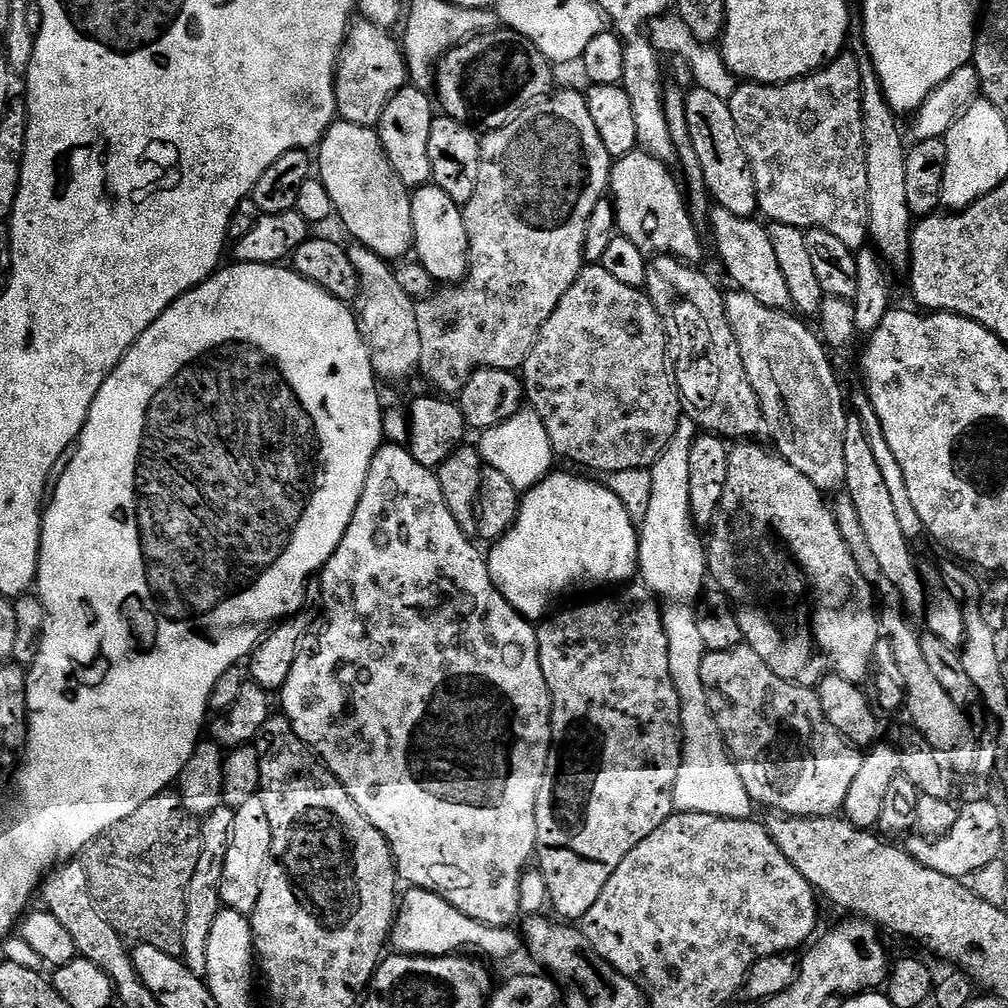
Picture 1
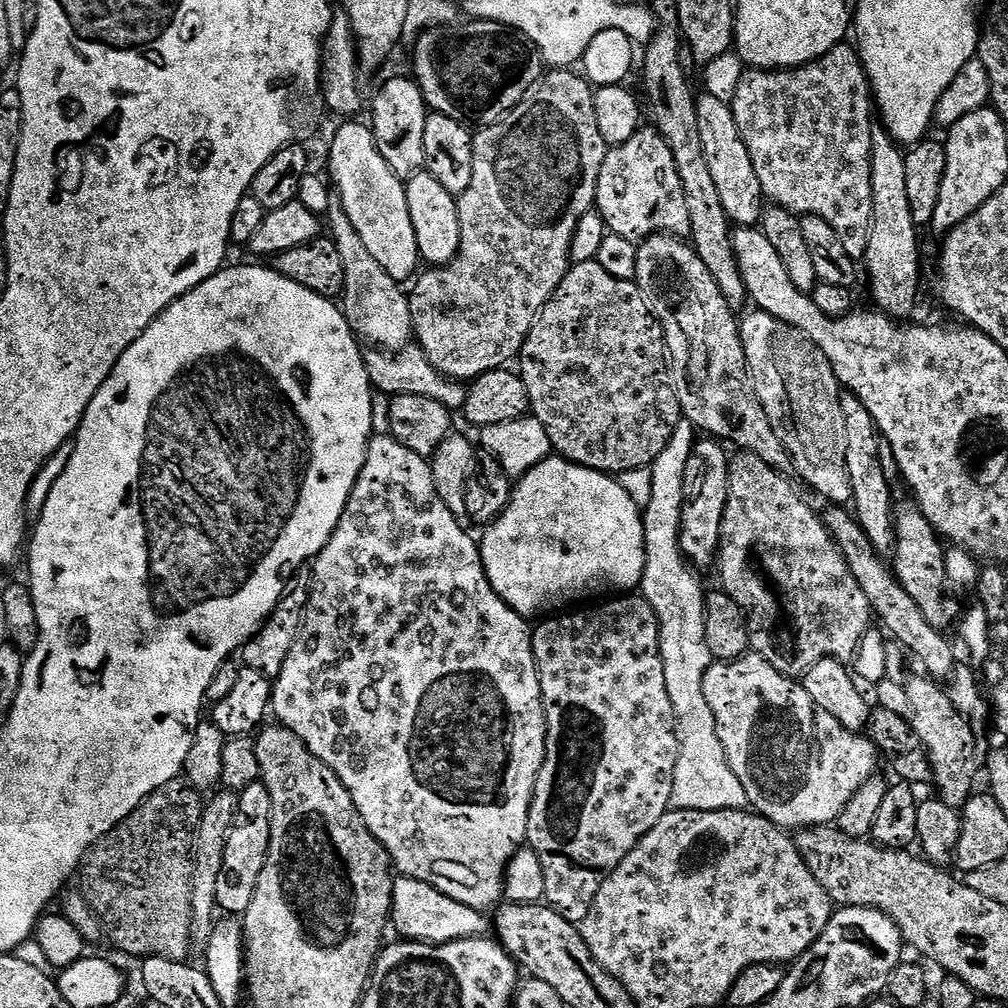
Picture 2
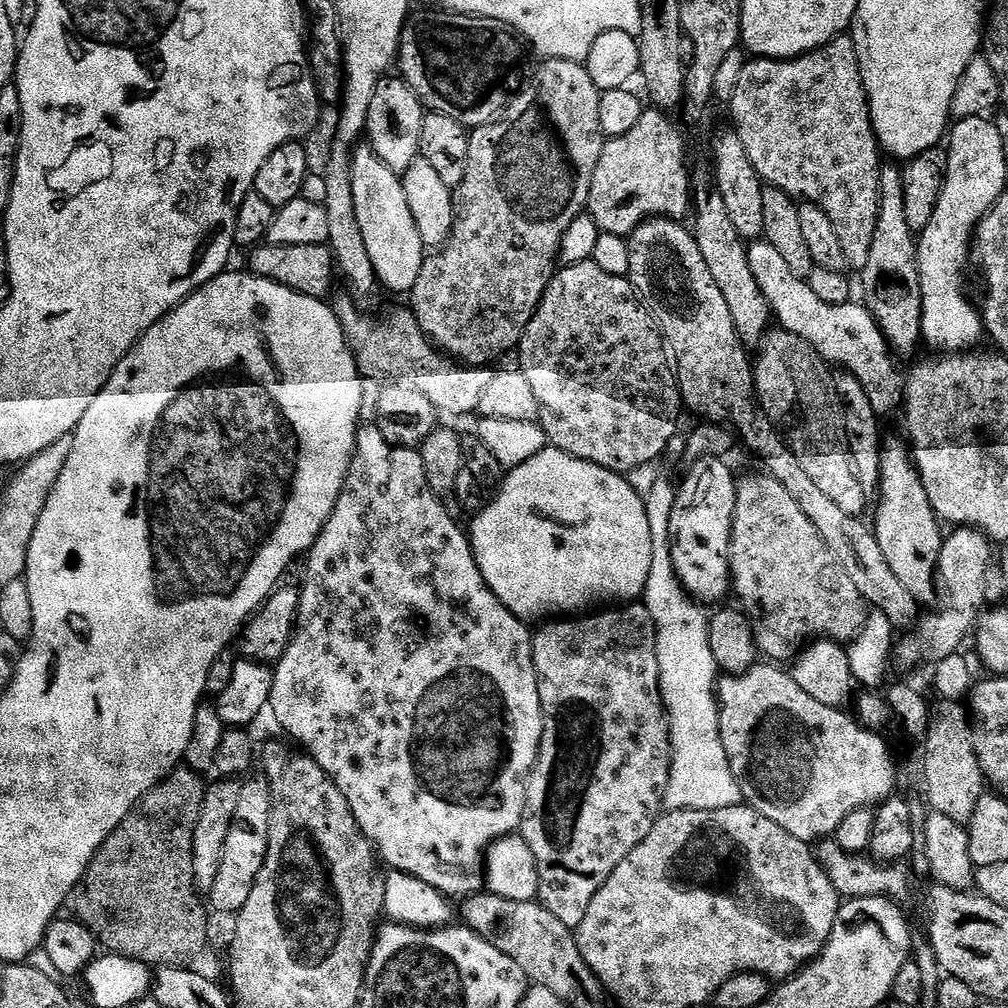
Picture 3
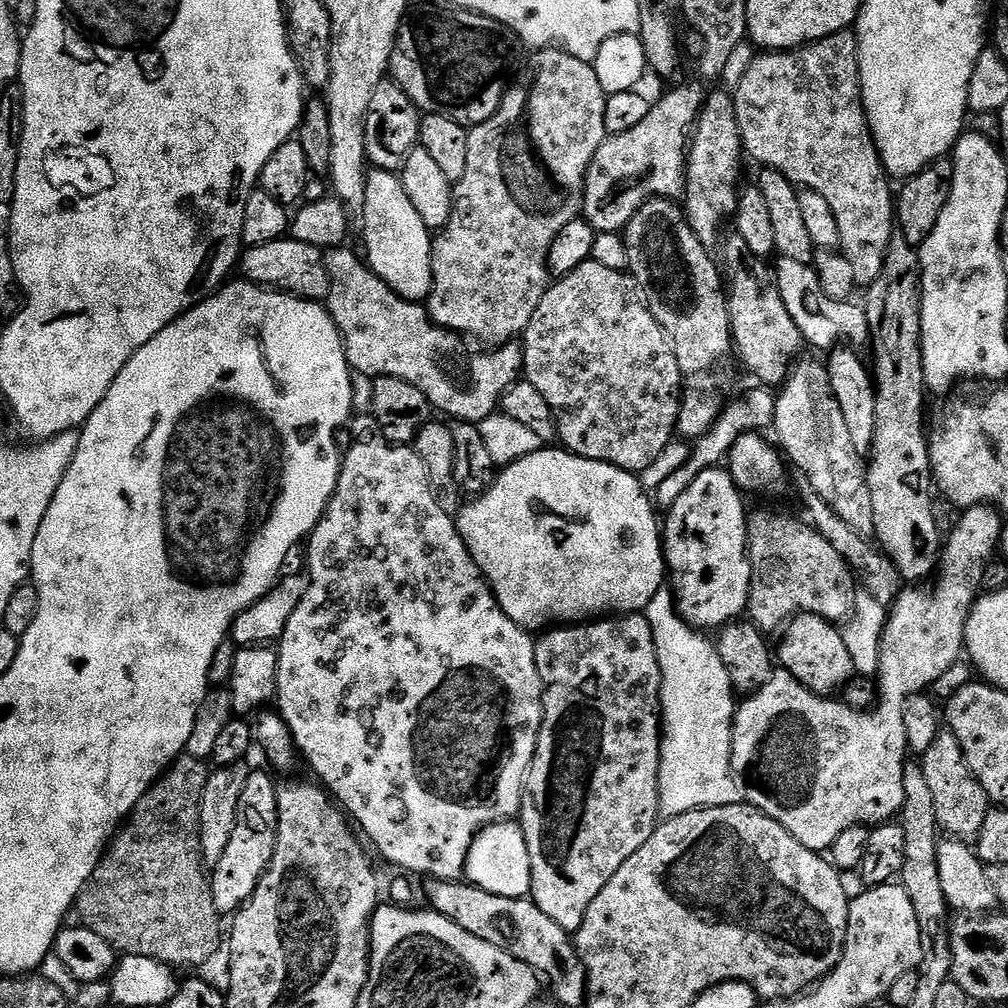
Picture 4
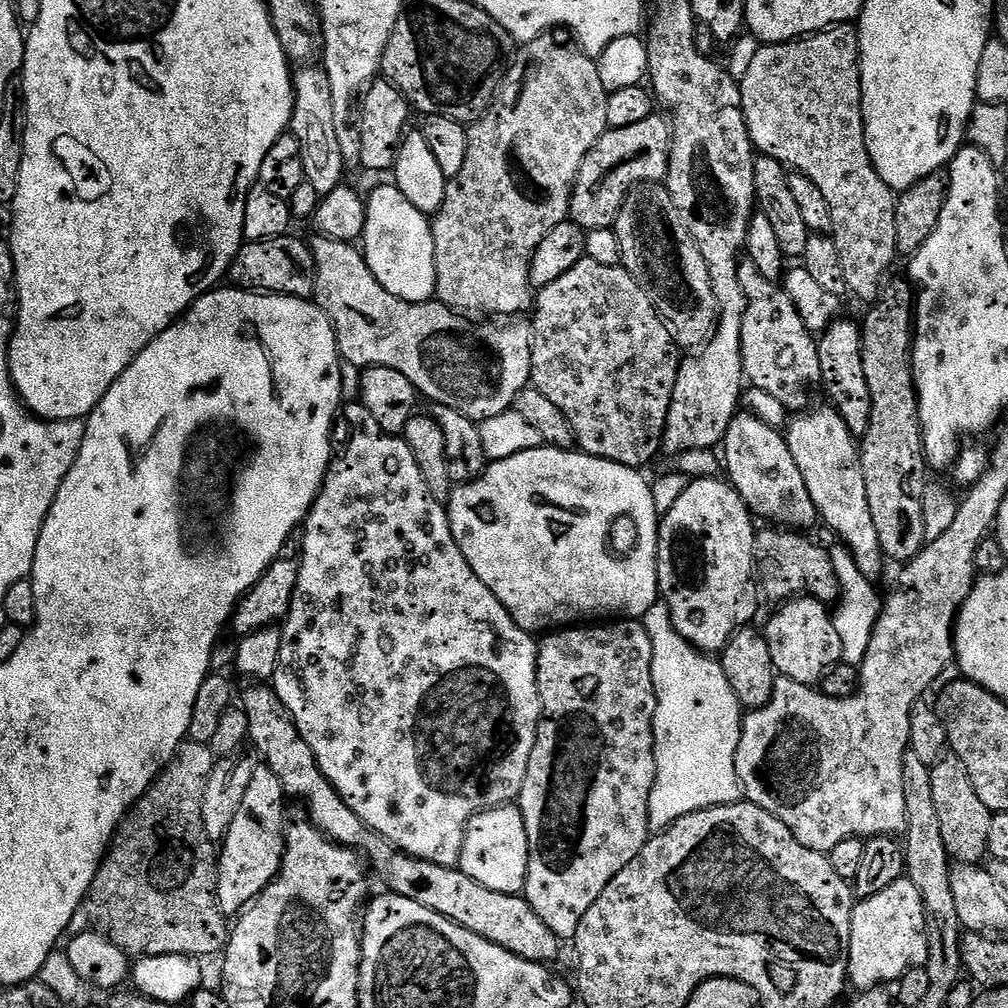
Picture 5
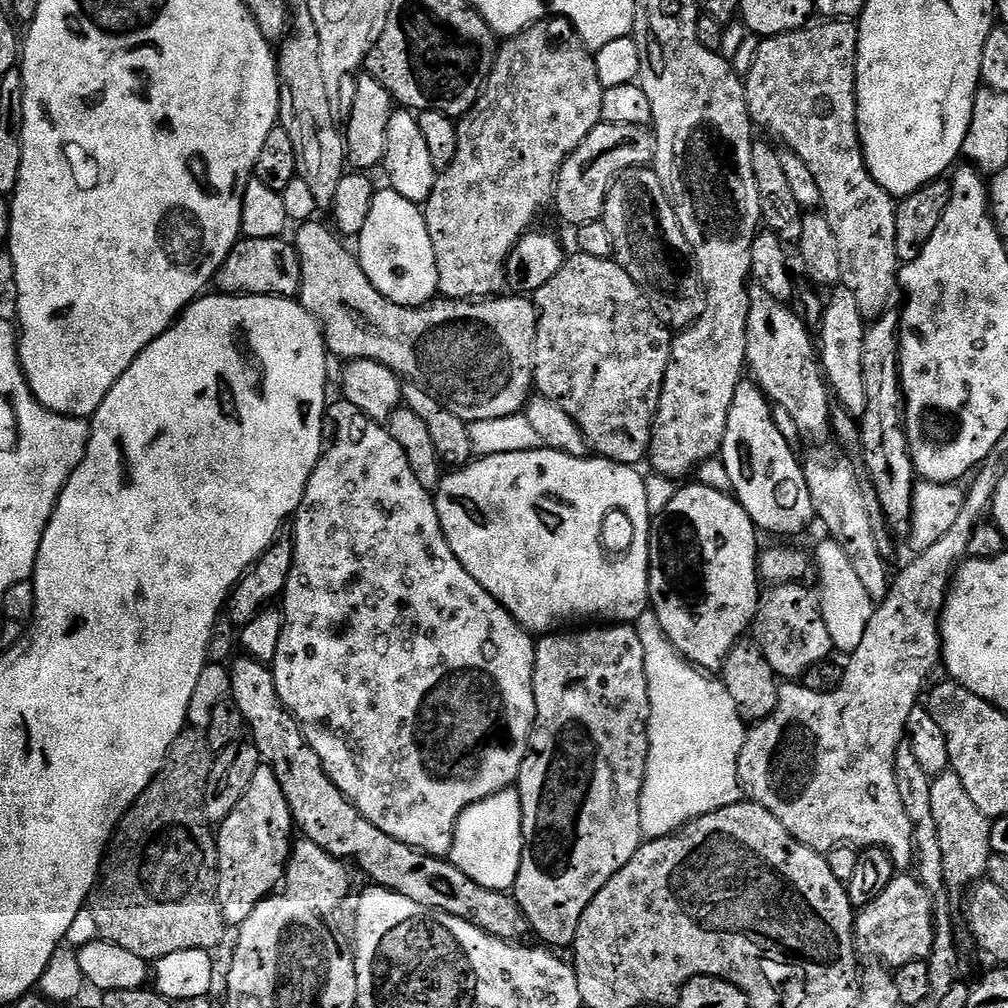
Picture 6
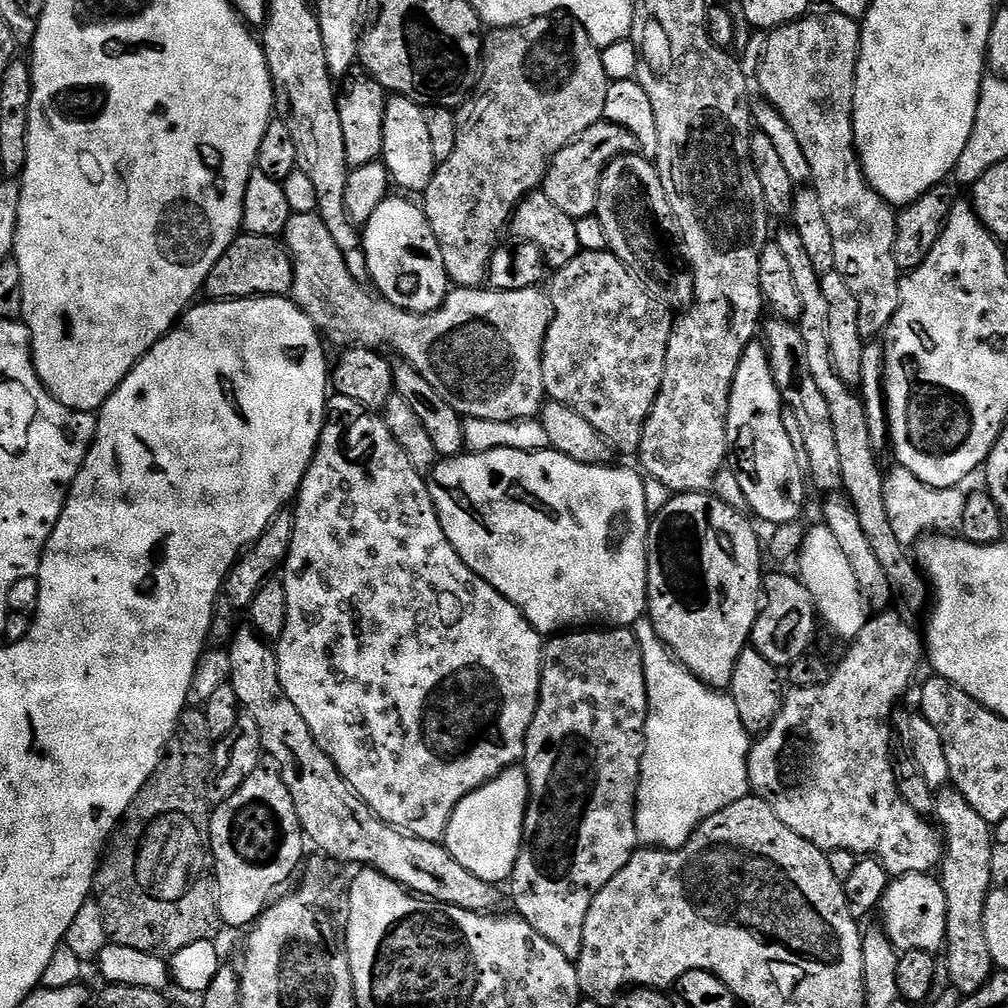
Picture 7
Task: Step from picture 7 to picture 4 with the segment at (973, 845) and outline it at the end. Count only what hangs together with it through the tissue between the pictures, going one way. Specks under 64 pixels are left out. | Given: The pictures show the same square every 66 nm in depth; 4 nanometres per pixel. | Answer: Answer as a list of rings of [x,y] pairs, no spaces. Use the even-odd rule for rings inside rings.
[[[941,730],[930,750],[922,753],[922,767],[926,774],[926,783],[934,797],[936,820],[949,837],[965,842],[975,841],[982,830],[982,822],[990,807],[986,790],[974,778],[970,766],[964,757],[964,748],[960,740],[950,731]]]

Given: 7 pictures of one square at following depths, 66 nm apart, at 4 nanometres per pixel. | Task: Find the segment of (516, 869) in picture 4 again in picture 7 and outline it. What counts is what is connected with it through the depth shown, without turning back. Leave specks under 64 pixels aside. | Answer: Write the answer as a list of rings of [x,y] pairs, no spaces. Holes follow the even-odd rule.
[[[523,767],[506,769],[455,807],[445,832],[445,848],[468,873],[488,883],[505,883],[512,875],[521,850],[528,798],[529,780]]]

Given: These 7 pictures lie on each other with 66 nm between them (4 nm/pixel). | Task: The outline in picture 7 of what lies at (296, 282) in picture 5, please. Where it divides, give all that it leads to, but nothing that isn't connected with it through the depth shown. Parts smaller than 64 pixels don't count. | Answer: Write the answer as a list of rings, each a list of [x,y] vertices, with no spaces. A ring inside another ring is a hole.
[[[241,234],[218,258],[214,270],[206,278],[202,289],[209,301],[250,300],[253,296],[288,296],[294,282],[292,260],[288,249],[274,236],[249,236]]]

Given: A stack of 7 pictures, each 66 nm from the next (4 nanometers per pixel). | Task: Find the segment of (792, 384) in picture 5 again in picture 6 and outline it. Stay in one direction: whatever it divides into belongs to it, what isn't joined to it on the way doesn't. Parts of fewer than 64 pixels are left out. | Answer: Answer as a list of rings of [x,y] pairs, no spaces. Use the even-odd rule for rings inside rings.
[[[761,291],[752,296],[746,330],[747,367],[760,390],[776,408],[785,408],[794,418],[801,437],[808,440],[824,440],[833,435],[832,413],[834,396],[824,378],[817,341],[808,331],[809,325],[803,315],[785,301],[776,300],[771,294]]]

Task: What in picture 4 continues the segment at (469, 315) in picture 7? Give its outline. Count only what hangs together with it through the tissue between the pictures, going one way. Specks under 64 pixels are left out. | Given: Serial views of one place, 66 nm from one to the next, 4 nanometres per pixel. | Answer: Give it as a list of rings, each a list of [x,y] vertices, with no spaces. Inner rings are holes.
[[[348,246],[331,249],[325,255],[324,261],[332,279],[326,307],[344,340],[344,353],[348,359],[348,367],[353,373],[360,375],[361,372],[362,375],[368,376],[367,378],[402,378],[418,386],[418,390],[426,394],[429,404],[437,413],[445,412],[446,415],[452,416],[453,421],[469,422],[479,422],[493,415],[499,409],[500,399],[504,396],[505,390],[521,379],[524,350],[519,343],[509,342],[495,350],[480,350],[484,352],[468,356],[468,348],[464,345],[467,344],[465,337],[433,323],[423,303],[402,299],[361,257],[359,260]]]

